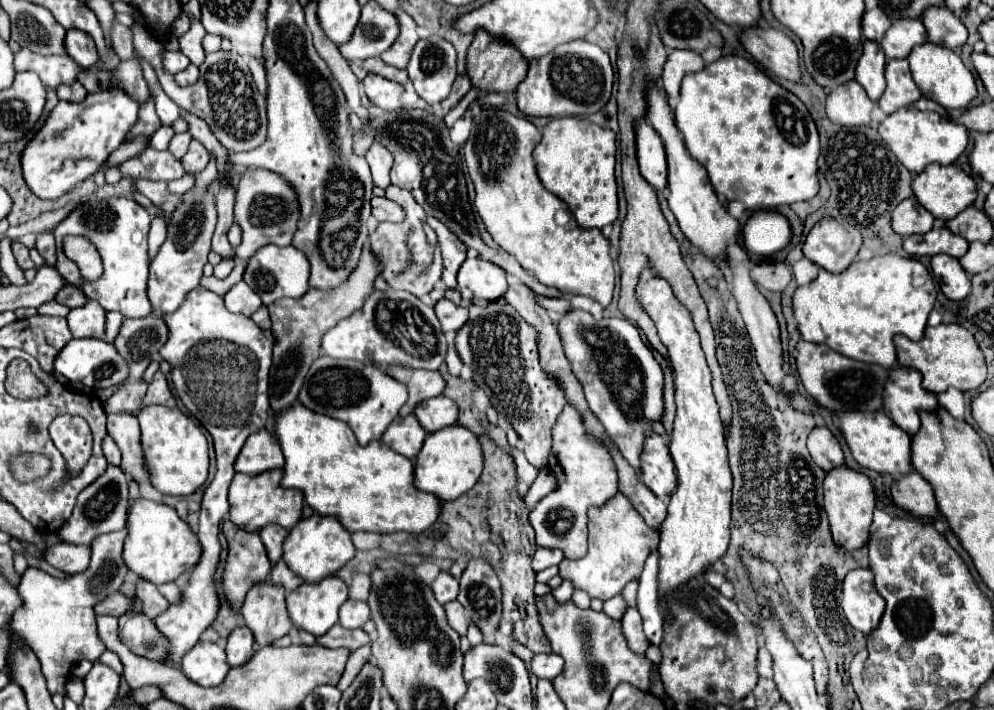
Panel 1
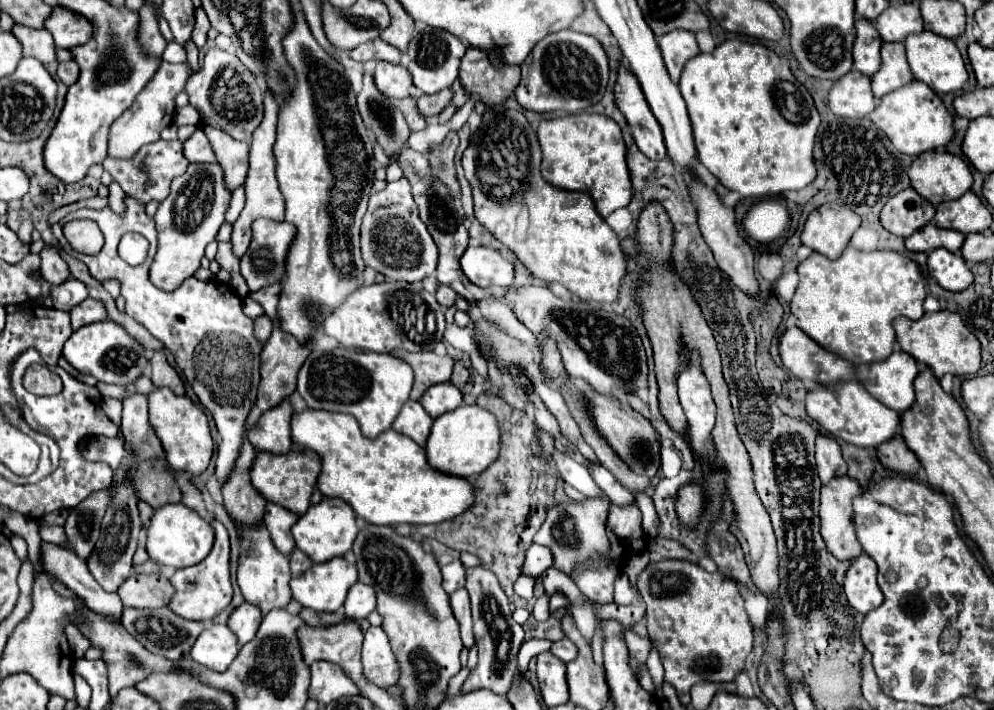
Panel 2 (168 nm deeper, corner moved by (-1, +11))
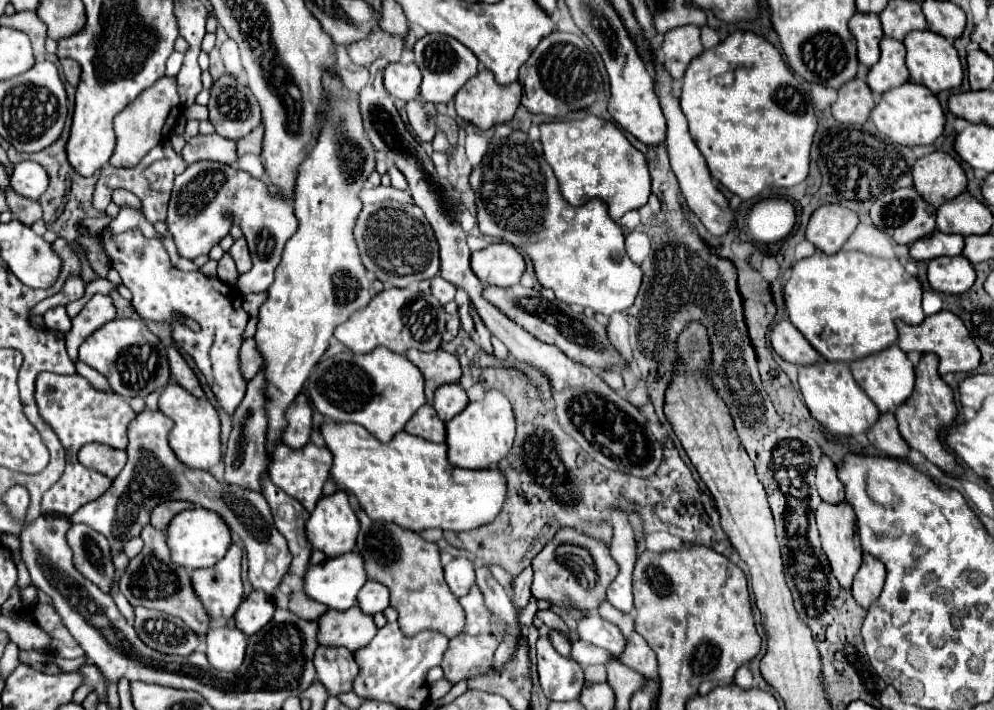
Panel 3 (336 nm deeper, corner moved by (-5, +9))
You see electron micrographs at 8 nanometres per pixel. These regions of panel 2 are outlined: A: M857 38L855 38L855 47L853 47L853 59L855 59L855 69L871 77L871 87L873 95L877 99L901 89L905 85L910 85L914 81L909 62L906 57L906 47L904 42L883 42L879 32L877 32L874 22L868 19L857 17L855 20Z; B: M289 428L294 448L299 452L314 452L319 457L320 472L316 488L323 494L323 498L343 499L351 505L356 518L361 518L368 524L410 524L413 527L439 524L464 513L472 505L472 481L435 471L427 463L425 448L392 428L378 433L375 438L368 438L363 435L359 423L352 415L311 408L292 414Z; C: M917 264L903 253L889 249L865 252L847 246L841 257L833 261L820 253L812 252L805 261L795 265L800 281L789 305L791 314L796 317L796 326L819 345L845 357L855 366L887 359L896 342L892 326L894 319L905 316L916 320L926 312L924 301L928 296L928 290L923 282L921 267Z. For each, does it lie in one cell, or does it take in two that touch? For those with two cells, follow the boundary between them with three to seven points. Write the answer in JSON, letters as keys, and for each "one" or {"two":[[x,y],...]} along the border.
{"A":{"two":[[883,42],[879,49],[880,66],[871,77]]},"B":"one","C":"one"}

